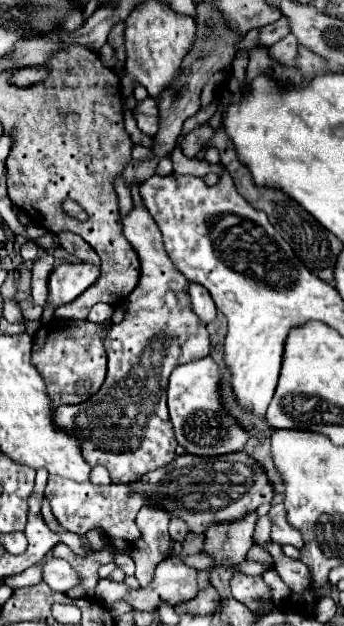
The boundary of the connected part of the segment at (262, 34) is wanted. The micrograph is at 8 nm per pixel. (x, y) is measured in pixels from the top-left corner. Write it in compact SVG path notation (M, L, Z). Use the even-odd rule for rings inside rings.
M282 17L276 23L270 23L266 27L260 27L258 31L258 47L272 47L276 41L280 41L288 33L288 21Z

